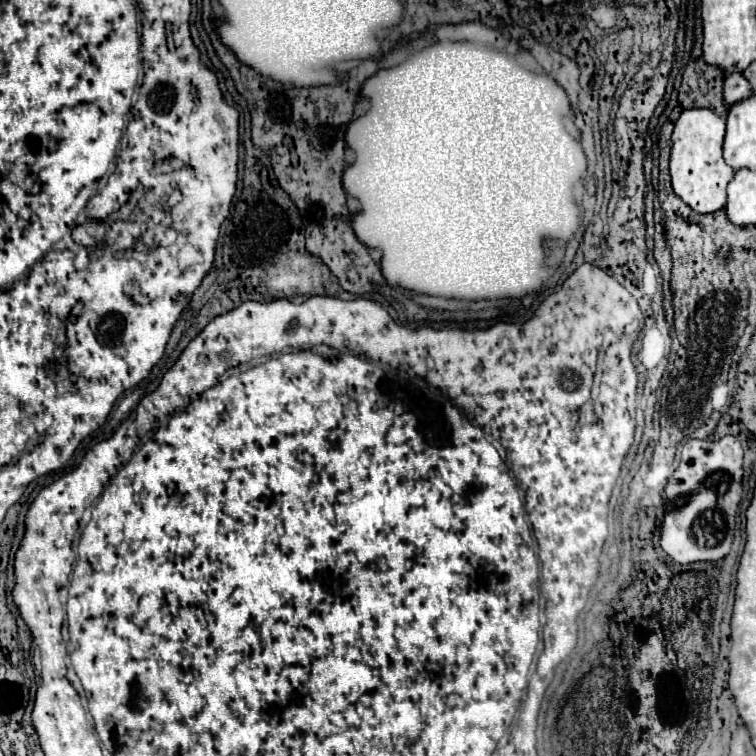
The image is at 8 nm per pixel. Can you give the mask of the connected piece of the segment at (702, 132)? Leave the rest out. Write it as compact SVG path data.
M685 110L675 122L673 130L673 148L671 148L671 182L675 194L691 206L695 212L707 214L725 208L727 184L735 176L735 170L729 168L723 160L723 136L725 120L713 110Z

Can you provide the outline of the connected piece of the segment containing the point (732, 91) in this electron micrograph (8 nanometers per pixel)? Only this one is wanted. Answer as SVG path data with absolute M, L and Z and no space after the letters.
M733 72L725 76L725 90L723 90L723 98L725 102L731 106L739 100L745 100L753 94L753 90L749 88L749 80L745 80L745 76L741 72Z

